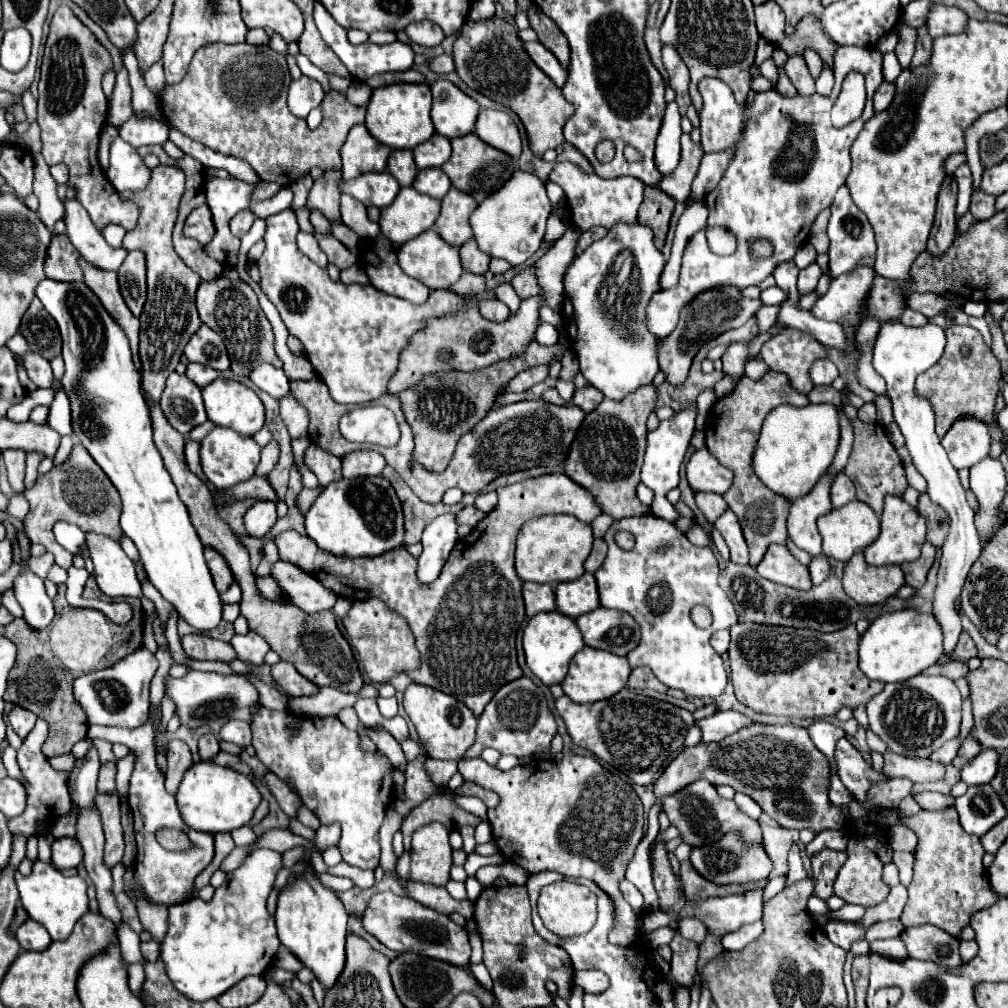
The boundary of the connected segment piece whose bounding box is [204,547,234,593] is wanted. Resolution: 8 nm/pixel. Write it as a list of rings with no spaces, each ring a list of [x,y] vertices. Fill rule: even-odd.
[[[206,547],[204,549],[204,555],[206,555],[206,563],[208,563],[208,569],[214,577],[214,585],[220,593],[224,593],[228,589],[228,583],[232,583],[234,575],[232,575],[232,569],[228,567],[226,559],[212,547]]]

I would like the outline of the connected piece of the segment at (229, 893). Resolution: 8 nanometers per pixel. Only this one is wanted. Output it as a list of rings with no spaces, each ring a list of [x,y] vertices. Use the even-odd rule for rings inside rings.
[[[256,849],[236,871],[228,873],[224,885],[220,885],[220,887],[216,889],[214,899],[212,899],[210,903],[202,901],[200,897],[194,897],[192,901],[182,901],[182,903],[176,903],[176,905],[170,905],[170,907],[168,907],[168,931],[166,931],[166,935],[164,935],[162,943],[160,943],[160,959],[162,959],[164,967],[166,967],[166,975],[170,977],[170,981],[174,983],[174,987],[176,987],[182,995],[186,995],[186,997],[192,999],[192,1001],[216,999],[216,997],[220,997],[226,989],[230,989],[232,985],[236,985],[240,979],[244,979],[244,977],[248,977],[248,975],[262,975],[264,969],[266,969],[268,965],[272,965],[272,959],[274,959],[274,955],[278,953],[278,935],[276,935],[274,917],[272,917],[272,915],[268,913],[268,909],[266,909],[266,899],[268,899],[270,891],[274,889],[276,875],[278,875],[280,869],[282,869],[282,853],[272,851],[272,849]]]

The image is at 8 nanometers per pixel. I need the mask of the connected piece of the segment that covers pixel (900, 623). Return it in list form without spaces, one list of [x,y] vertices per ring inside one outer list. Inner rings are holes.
[[[902,609],[882,613],[870,623],[870,627],[860,639],[860,669],[868,679],[874,681],[904,681],[934,665],[942,653],[942,631],[936,619],[932,619],[932,613]]]

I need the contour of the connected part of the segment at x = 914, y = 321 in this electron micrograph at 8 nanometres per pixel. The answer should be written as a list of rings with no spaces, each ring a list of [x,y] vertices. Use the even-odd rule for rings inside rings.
[[[906,309],[904,315],[900,317],[900,323],[912,325],[912,327],[920,327],[920,325],[926,325],[926,323],[928,323],[928,317],[924,317],[922,313],[918,313],[918,311],[914,311],[914,309]]]

